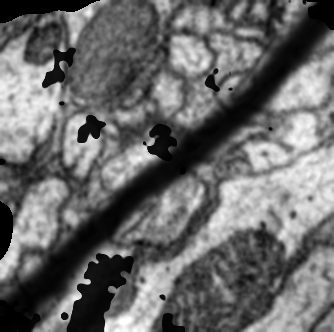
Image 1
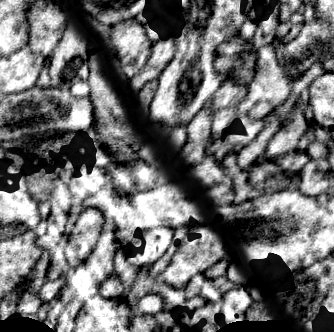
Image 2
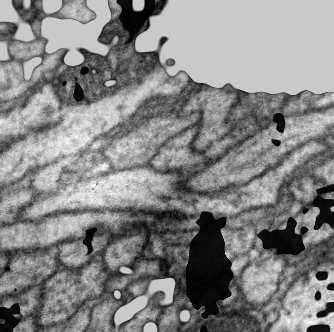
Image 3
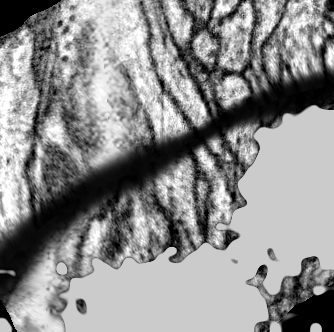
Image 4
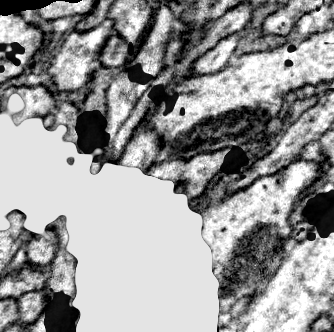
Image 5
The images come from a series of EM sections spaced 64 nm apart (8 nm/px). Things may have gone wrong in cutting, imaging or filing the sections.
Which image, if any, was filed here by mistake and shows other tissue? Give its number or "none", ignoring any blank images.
2

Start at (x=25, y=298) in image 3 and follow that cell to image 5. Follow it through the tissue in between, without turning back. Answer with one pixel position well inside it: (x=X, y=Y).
(x=2, y=314)

